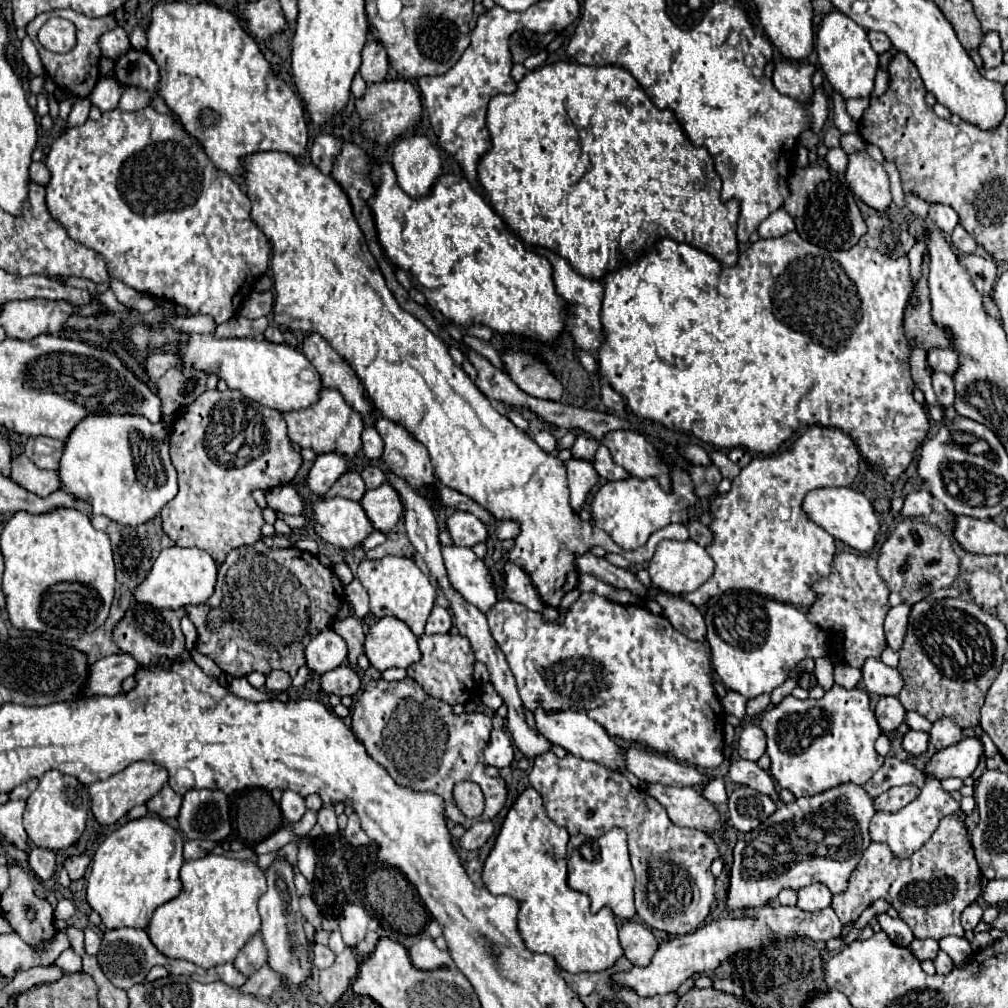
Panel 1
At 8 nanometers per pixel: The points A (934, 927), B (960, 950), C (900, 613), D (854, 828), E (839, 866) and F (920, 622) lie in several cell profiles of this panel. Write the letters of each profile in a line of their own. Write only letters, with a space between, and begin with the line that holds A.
A
B
C
D E
F

